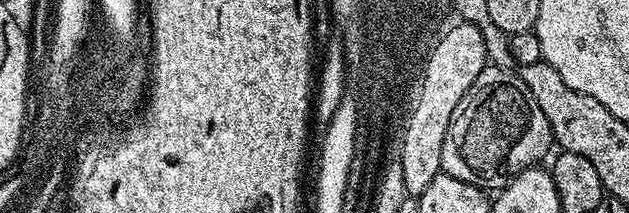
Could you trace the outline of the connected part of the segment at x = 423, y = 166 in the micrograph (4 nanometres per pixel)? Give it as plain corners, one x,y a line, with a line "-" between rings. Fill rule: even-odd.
459,22
431,44
427,52
431,58
431,67
428,68
423,99
420,99
411,123
405,125
398,143
398,165
402,169
402,181
412,197
418,197
430,185
430,181
434,181
434,177
441,174
442,141
446,137
450,117
458,101
462,101
466,89
470,89
470,85
478,81
478,73
482,73
490,63
483,31
474,23

